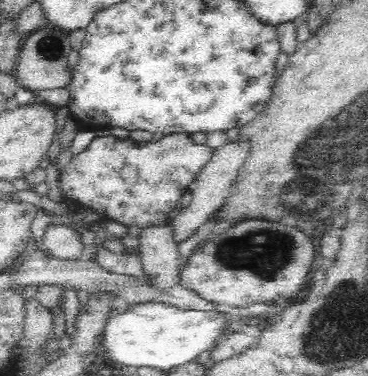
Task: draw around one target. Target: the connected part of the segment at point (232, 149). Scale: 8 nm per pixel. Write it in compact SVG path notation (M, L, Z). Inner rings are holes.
M239 137L236 142L227 142L214 150L209 162L199 171L197 178L190 186L192 199L189 206L184 211L177 213L169 224L171 226L171 237L173 237L177 246L179 242L185 242L187 238L191 238L197 232L197 228L202 227L207 220L211 219L213 214L217 214L224 206L230 195L231 184L236 180L242 164L248 157L250 147L251 139Z

